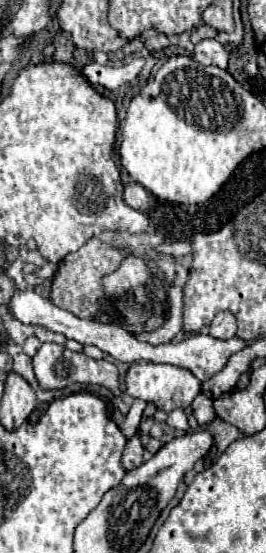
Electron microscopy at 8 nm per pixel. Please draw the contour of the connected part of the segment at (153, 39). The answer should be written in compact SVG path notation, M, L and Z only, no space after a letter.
M148 30L148 32L144 32L142 34L142 38L146 40L146 48L150 50L150 52L156 52L156 50L162 50L162 48L166 48L170 42L168 42L168 38L164 36L164 34L158 34L156 30Z

